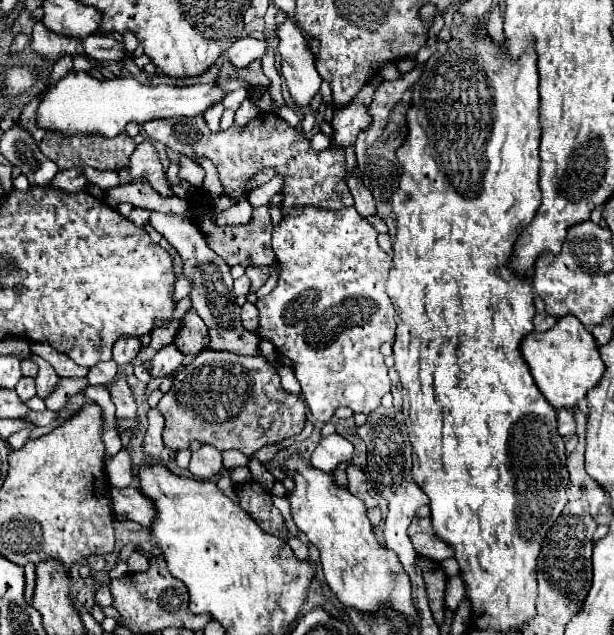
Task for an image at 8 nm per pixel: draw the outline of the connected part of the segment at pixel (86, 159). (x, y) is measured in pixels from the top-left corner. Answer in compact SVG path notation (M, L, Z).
M33 98L21 112L21 118L19 118L19 126L25 128L37 142L39 150L49 158L53 160L61 170L65 168L73 168L73 166L93 166L97 170L123 170L129 166L129 156L131 152L135 150L135 142L131 136L127 136L125 132L115 136L115 138L105 138L105 136L71 136L71 138L65 138L61 136L59 132L47 132L47 130L39 130L39 128L33 128L29 124L25 124L25 118L35 118L35 110L37 110L37 98Z

